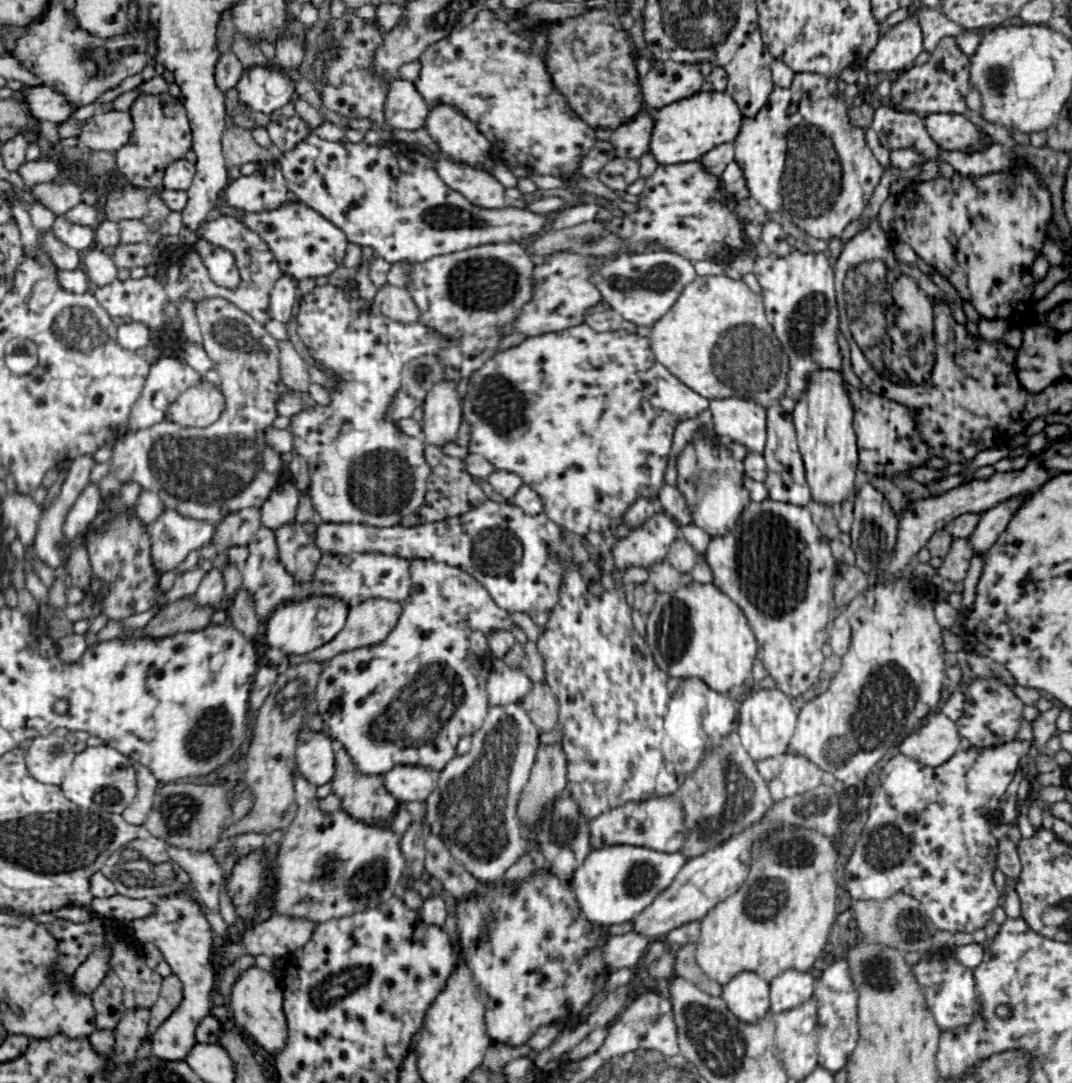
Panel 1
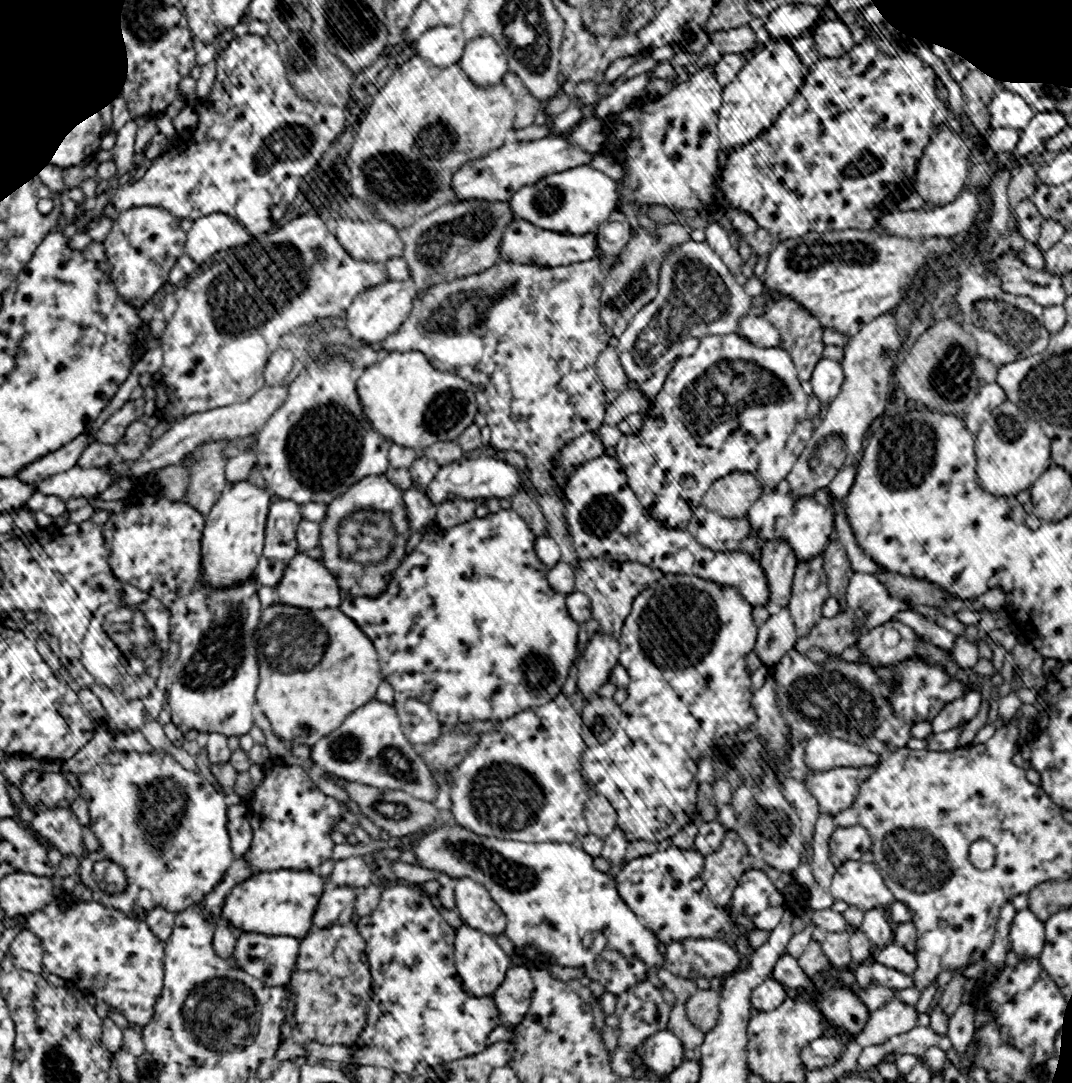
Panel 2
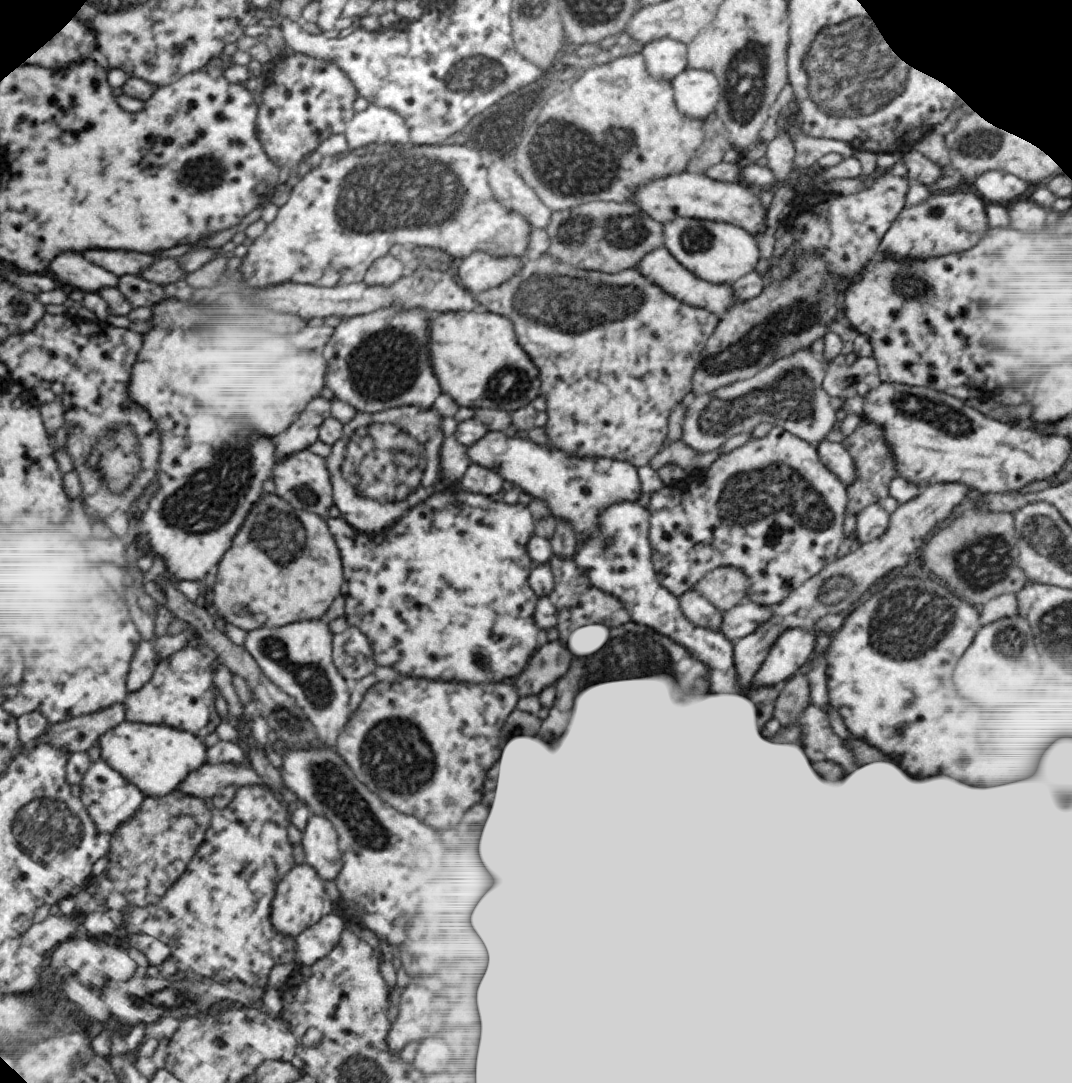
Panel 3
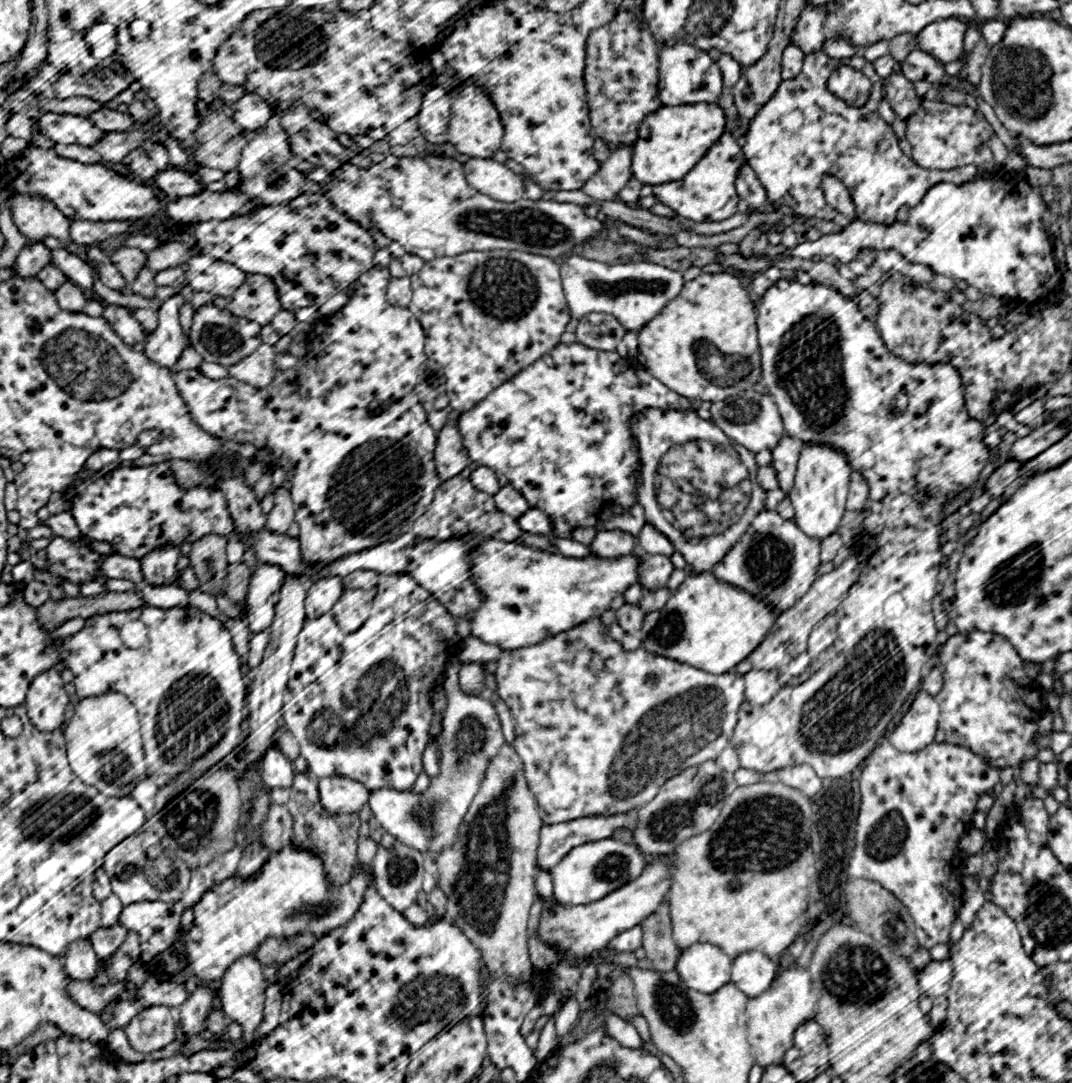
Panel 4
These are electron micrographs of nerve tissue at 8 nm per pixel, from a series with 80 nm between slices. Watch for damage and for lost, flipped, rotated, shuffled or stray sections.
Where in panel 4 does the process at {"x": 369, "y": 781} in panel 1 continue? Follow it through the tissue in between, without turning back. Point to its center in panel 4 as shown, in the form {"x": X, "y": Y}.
{"x": 334, "y": 839}

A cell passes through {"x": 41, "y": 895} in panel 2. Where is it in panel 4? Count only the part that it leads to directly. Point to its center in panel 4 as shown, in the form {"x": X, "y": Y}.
{"x": 946, "y": 39}

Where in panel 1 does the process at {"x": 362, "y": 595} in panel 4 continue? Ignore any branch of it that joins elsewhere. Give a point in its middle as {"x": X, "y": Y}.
{"x": 370, "y": 624}

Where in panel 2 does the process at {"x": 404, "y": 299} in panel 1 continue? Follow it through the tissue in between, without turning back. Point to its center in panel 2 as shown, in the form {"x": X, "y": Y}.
{"x": 600, "y": 816}

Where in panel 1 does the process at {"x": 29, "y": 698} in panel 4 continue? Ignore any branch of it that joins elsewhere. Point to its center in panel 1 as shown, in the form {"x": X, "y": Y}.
{"x": 51, "y": 755}

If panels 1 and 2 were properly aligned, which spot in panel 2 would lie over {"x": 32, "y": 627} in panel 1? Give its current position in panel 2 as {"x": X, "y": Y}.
{"x": 1026, "y": 635}

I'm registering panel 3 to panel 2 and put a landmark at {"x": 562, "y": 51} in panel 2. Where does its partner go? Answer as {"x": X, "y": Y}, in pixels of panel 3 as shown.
{"x": 772, "y": 111}

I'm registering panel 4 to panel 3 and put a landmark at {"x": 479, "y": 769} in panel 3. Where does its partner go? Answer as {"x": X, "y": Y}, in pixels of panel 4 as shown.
{"x": 435, "y": 329}

